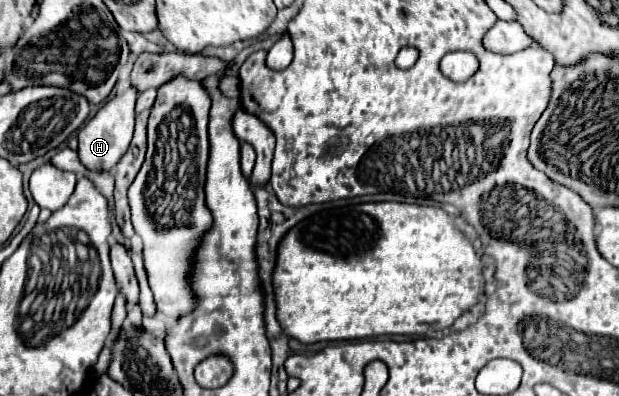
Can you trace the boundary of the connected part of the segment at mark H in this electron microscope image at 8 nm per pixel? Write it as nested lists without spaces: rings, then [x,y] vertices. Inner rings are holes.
[[[129,88],[125,94],[119,94],[115,98],[111,98],[109,102],[105,102],[105,106],[95,114],[95,118],[91,118],[87,124],[83,124],[83,128],[77,134],[79,140],[79,160],[87,170],[113,170],[113,166],[121,160],[121,156],[125,154],[125,150],[131,144],[131,136],[133,136],[133,126],[135,126],[135,100],[137,100],[137,90]]]

